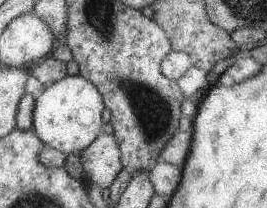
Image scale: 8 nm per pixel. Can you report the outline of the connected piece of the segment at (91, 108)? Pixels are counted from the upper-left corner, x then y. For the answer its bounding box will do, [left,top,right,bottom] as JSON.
[32,73,107,155]

